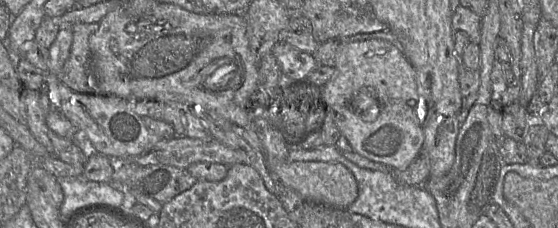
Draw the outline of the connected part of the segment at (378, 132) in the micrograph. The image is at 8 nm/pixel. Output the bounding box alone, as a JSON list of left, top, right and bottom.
[318,39,426,170]

